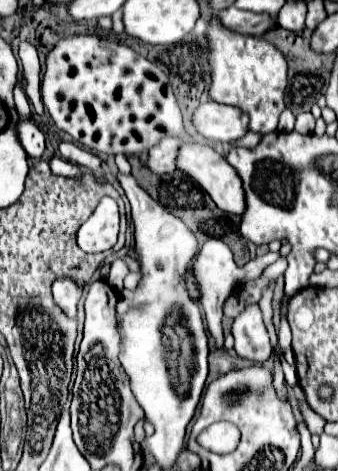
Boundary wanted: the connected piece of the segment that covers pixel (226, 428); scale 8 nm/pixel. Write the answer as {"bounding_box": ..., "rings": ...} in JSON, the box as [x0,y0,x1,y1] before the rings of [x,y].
{"bounding_box":[196,421,240,453],"rings":[[[220,421],[210,425],[196,440],[200,446],[204,446],[214,453],[229,453],[238,446],[240,432],[236,426],[230,426]]]}

